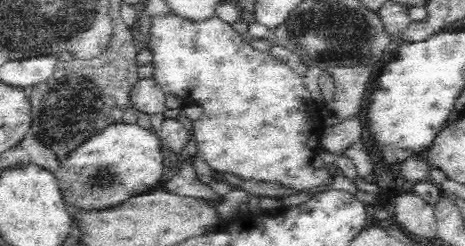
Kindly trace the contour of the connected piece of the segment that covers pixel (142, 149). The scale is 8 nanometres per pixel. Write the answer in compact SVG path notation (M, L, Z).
M115 124L85 140L54 173L64 198L86 209L104 209L157 188L162 178L159 139L137 124Z

